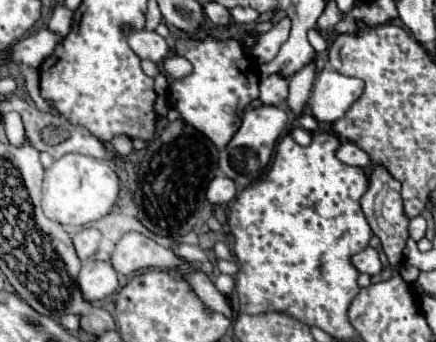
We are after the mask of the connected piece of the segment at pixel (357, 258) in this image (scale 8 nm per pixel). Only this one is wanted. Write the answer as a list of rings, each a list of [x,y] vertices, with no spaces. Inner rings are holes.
[[[371,247],[363,249],[361,253],[355,253],[351,257],[351,263],[359,273],[367,273],[367,275],[377,275],[383,269],[381,261],[379,261],[379,253],[375,249],[371,249]]]

